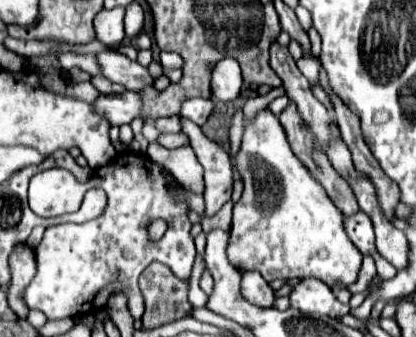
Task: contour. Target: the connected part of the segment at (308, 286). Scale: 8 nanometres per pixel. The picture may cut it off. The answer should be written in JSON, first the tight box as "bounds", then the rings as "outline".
{"bounds":[289,278,351,318],"outline":[[[305,278],[299,284],[295,284],[289,294],[289,300],[291,300],[291,308],[297,308],[307,314],[323,314],[331,318],[341,318],[351,310],[349,304],[341,304],[335,298],[333,290],[325,282],[315,278]]]}

